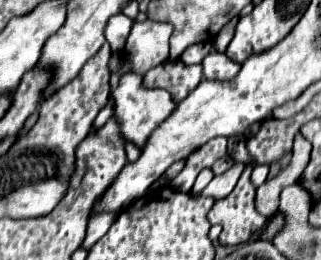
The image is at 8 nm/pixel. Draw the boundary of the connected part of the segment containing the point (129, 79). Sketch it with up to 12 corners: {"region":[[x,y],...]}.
{"region":[[126,74],[110,92],[124,142],[146,138],[176,110],[166,90]]}

